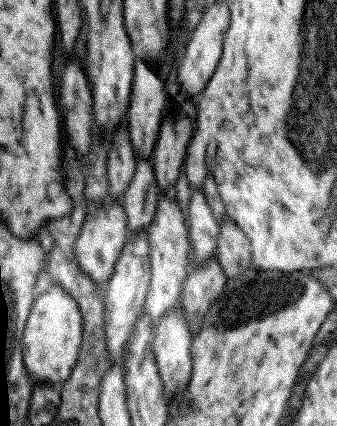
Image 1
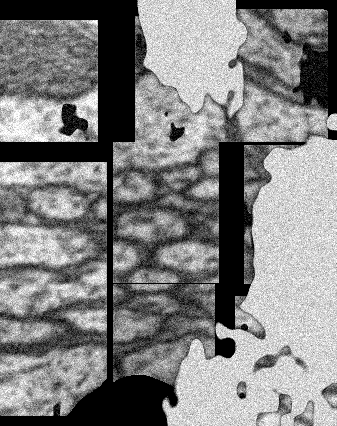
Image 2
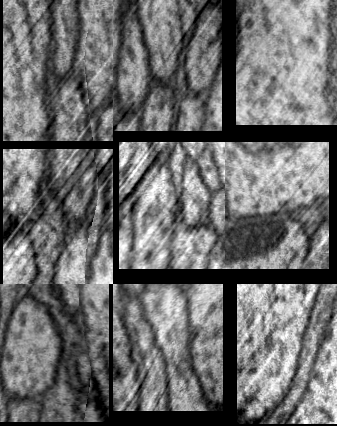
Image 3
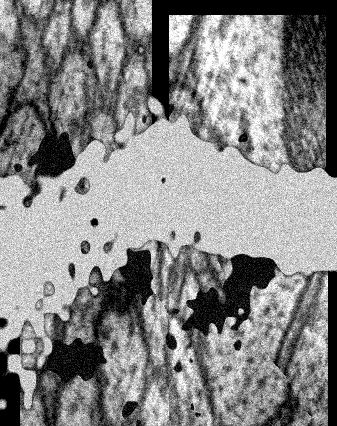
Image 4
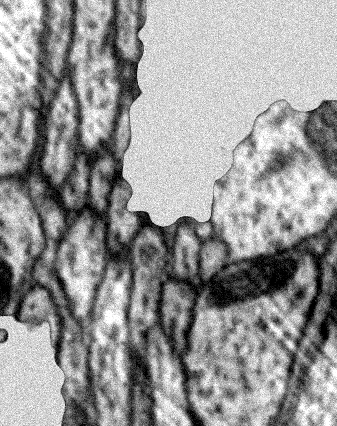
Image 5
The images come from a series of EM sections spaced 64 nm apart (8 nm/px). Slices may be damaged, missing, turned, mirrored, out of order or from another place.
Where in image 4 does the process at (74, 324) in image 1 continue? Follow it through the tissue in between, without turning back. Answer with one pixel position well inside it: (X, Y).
(17, 158)

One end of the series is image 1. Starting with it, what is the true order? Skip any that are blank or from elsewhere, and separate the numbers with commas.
1, 3, 5, 2, 4

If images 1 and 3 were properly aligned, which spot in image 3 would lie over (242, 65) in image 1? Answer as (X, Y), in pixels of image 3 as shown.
(266, 43)

